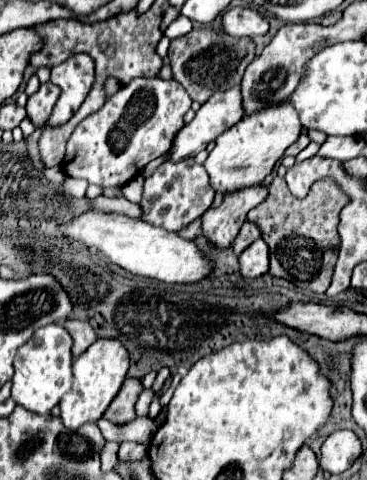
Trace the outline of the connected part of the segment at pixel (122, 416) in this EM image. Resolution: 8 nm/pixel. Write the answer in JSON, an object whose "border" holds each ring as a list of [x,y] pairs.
{"border":[[[126,379],[122,389],[118,391],[118,397],[110,403],[110,409],[106,409],[104,417],[116,425],[124,425],[136,419],[134,415],[134,403],[142,391],[142,385],[138,379]]]}

